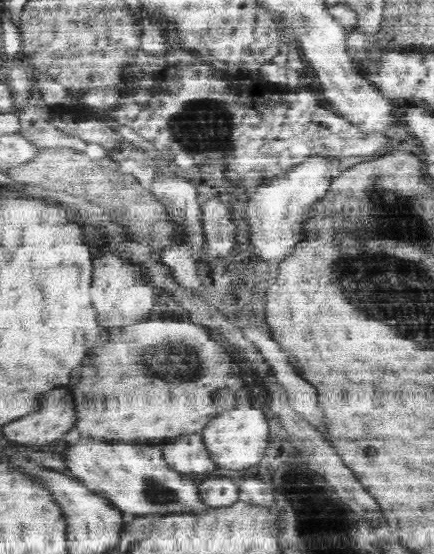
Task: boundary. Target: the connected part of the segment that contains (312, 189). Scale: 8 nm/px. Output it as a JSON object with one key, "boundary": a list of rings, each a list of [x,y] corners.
{"boundary":[[[307,158],[299,162],[299,166],[291,166],[287,172],[271,177],[269,182],[261,183],[254,189],[254,194],[249,196],[247,220],[250,223],[250,242],[260,259],[283,259],[292,252],[297,242],[306,238],[303,236],[303,222],[307,220],[315,200],[321,200],[329,190],[333,180],[331,166],[335,162],[335,158]]]}

